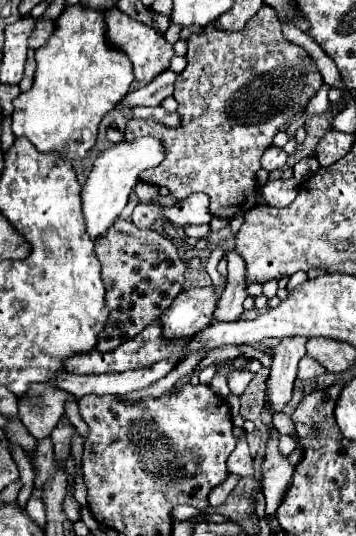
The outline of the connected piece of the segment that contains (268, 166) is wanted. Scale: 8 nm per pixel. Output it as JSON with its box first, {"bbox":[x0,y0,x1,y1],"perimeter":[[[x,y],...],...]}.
{"bbox":[261,146,289,172],"perimeter":[[[269,146],[261,158],[261,166],[267,170],[267,172],[273,172],[273,170],[279,170],[287,164],[289,156],[281,150],[281,148],[275,148],[275,146]]]}

